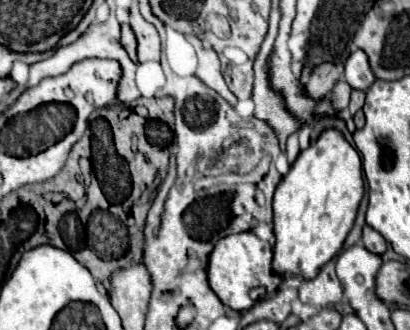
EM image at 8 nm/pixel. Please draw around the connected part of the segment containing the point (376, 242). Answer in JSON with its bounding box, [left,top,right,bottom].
[363,226,387,254]

